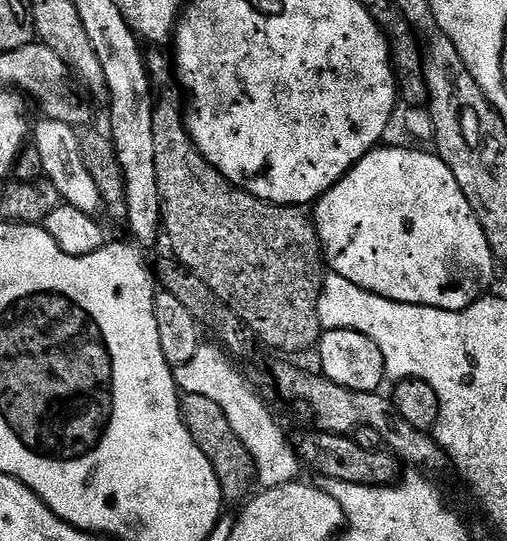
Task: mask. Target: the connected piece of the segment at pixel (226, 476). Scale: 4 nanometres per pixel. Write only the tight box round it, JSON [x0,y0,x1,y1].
[181,394,257,503]

